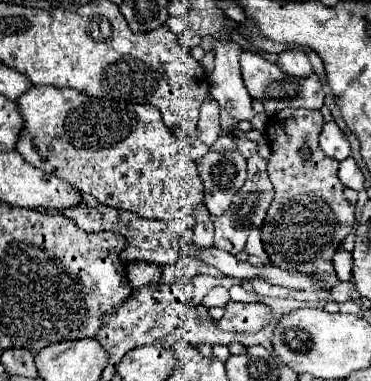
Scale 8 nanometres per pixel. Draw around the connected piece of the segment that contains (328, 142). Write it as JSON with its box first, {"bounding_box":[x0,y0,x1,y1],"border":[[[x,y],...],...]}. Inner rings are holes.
{"bounding_box":[320,122,350,160],"border":[[[328,122],[324,126],[320,134],[320,148],[324,150],[326,156],[332,156],[336,160],[344,160],[350,156],[350,142],[334,122]]]}

